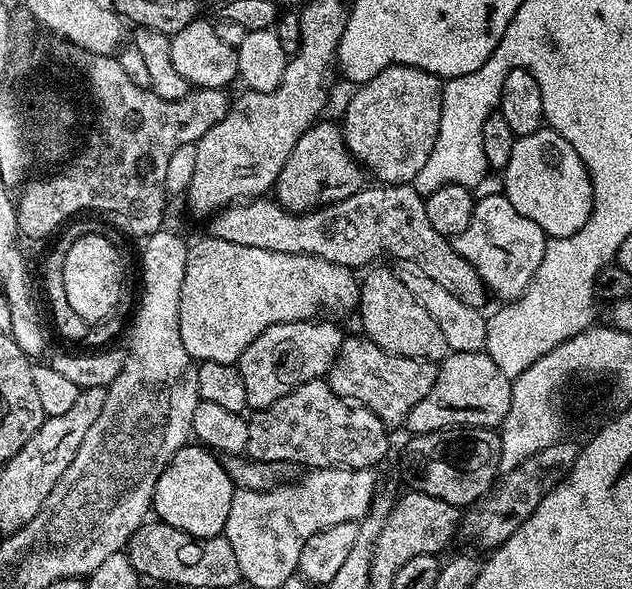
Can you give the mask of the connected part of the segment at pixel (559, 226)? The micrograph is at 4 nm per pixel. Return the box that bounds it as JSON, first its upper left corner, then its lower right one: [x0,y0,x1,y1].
[503,126,593,237]

